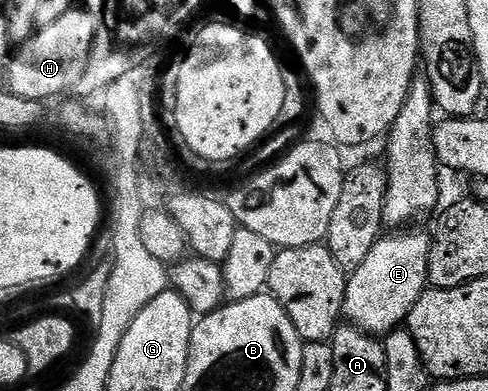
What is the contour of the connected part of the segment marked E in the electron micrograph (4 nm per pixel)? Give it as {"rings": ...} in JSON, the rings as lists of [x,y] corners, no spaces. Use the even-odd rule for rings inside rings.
{"rings":[[[395,231],[391,233],[392,237],[384,236],[375,244],[373,251],[369,251],[365,263],[361,263],[361,267],[357,267],[357,271],[348,276],[343,317],[363,333],[386,335],[400,328],[413,311],[417,299],[421,299],[424,289],[428,288],[427,264],[431,250],[431,233],[407,232],[409,231]]]}

